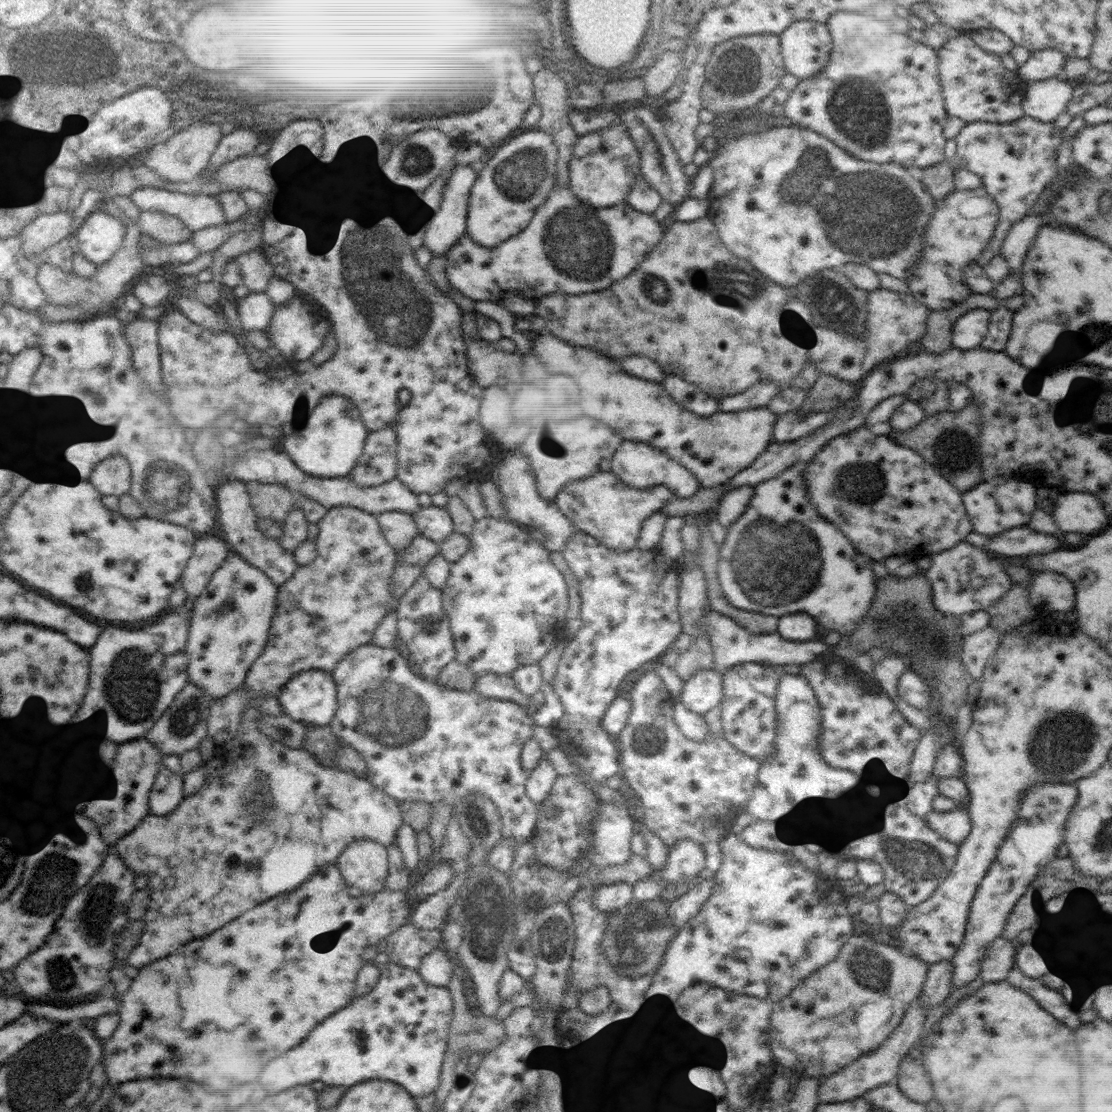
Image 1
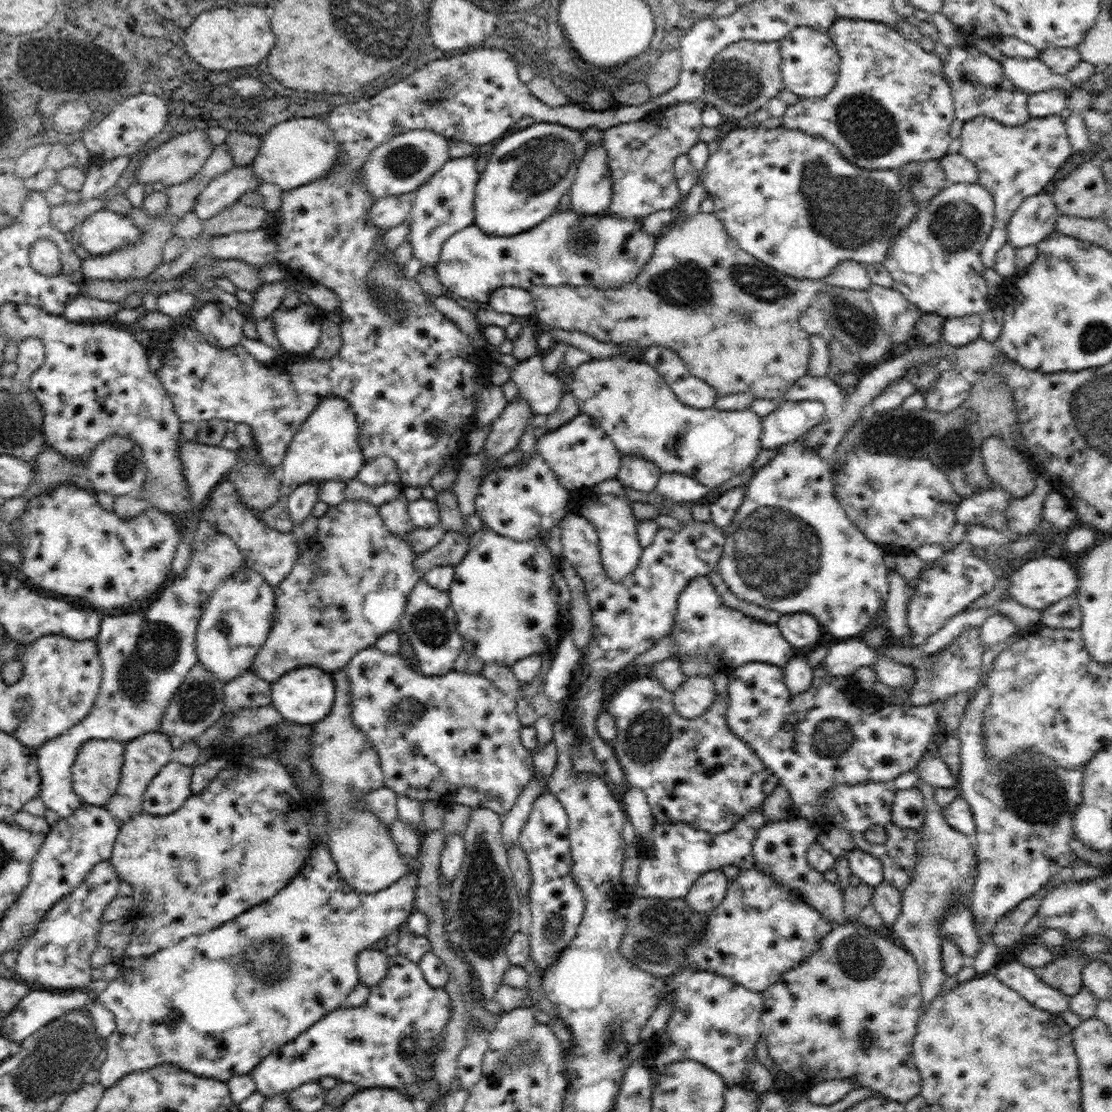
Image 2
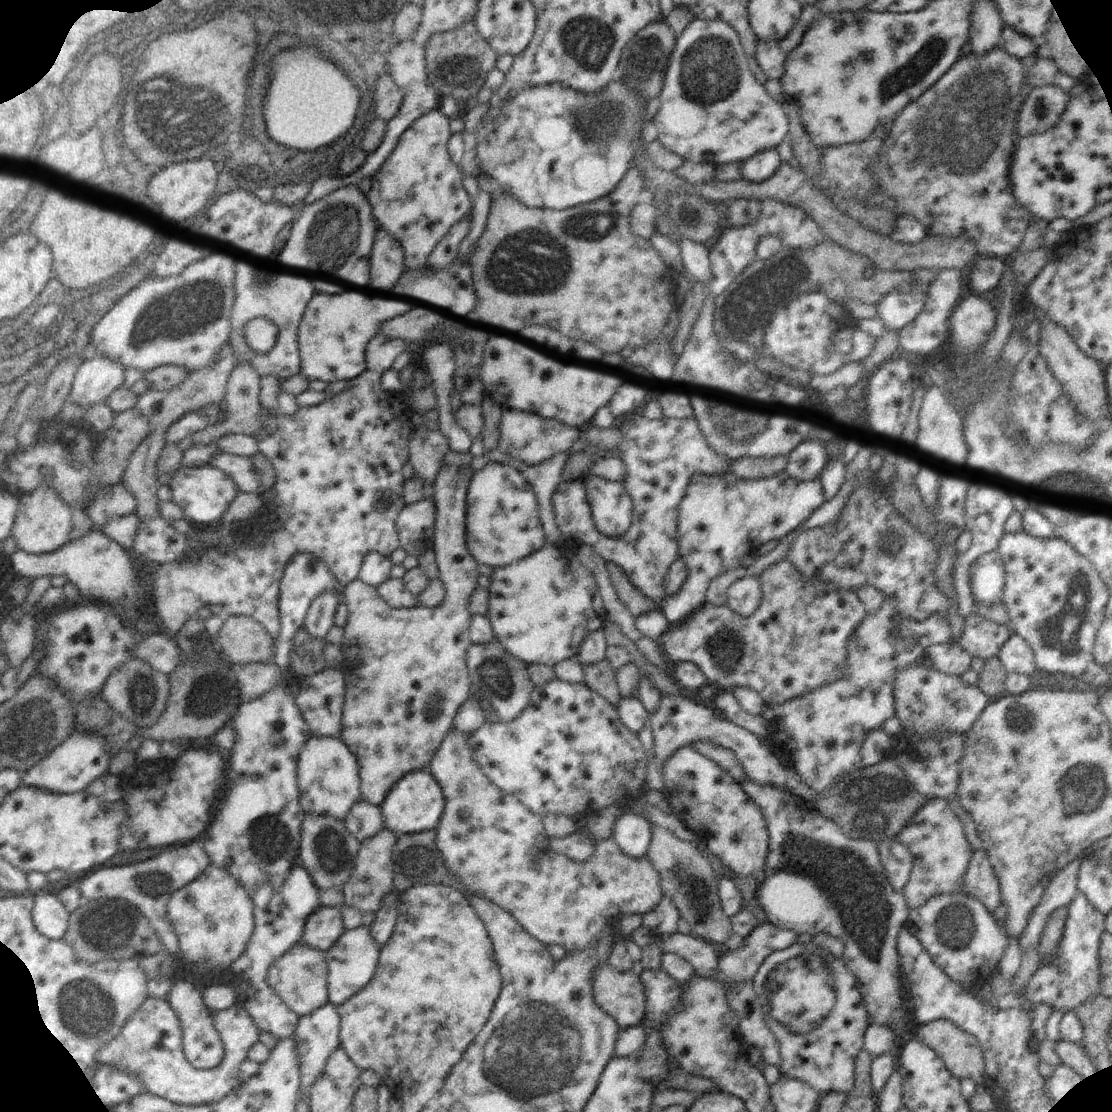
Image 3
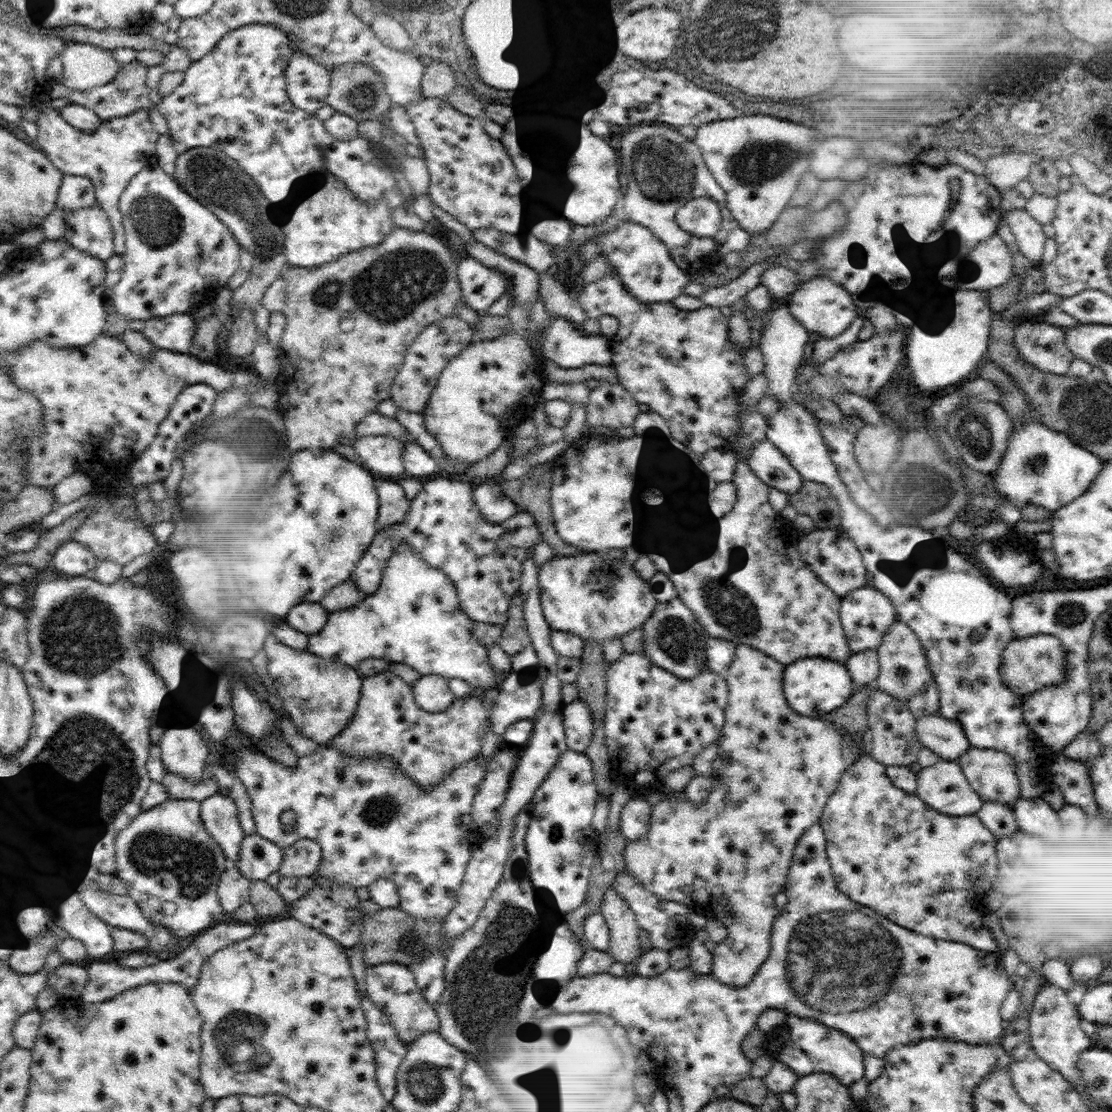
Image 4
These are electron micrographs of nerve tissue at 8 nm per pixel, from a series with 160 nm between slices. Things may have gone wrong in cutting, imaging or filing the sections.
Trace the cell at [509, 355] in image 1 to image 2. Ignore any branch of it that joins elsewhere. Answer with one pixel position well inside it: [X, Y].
[543, 391]

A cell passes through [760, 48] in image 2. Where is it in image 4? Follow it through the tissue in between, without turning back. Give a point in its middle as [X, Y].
[355, 90]

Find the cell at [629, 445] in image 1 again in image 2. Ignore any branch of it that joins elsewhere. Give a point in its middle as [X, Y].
[643, 476]

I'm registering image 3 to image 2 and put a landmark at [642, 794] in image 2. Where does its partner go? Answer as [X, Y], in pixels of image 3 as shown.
[758, 705]

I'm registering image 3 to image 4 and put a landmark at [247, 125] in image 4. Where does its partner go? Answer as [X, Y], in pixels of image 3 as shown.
[580, 34]

